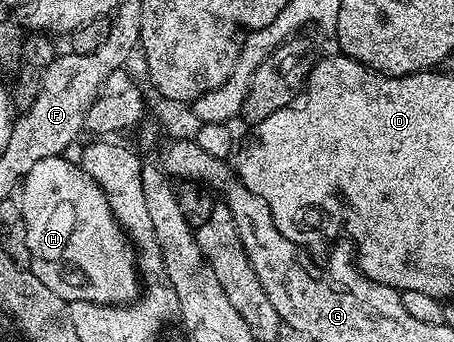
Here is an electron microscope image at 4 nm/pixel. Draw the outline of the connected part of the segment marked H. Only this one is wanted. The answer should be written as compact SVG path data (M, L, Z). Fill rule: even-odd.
M57 156L53 158L41 159L31 168L23 181L19 185L19 204L23 211L23 245L29 248L28 268L32 269L33 274L43 283L43 287L51 287L51 291L55 291L55 295L62 297L65 302L72 303L76 301L92 301L100 306L119 306L123 300L127 299L131 303L136 302L139 297L139 270L137 268L138 250L132 241L125 236L125 232L121 230L121 224L113 217L111 207L107 203L107 195L99 187L99 183L95 183L86 175L85 170L75 161L68 161L65 156Z

